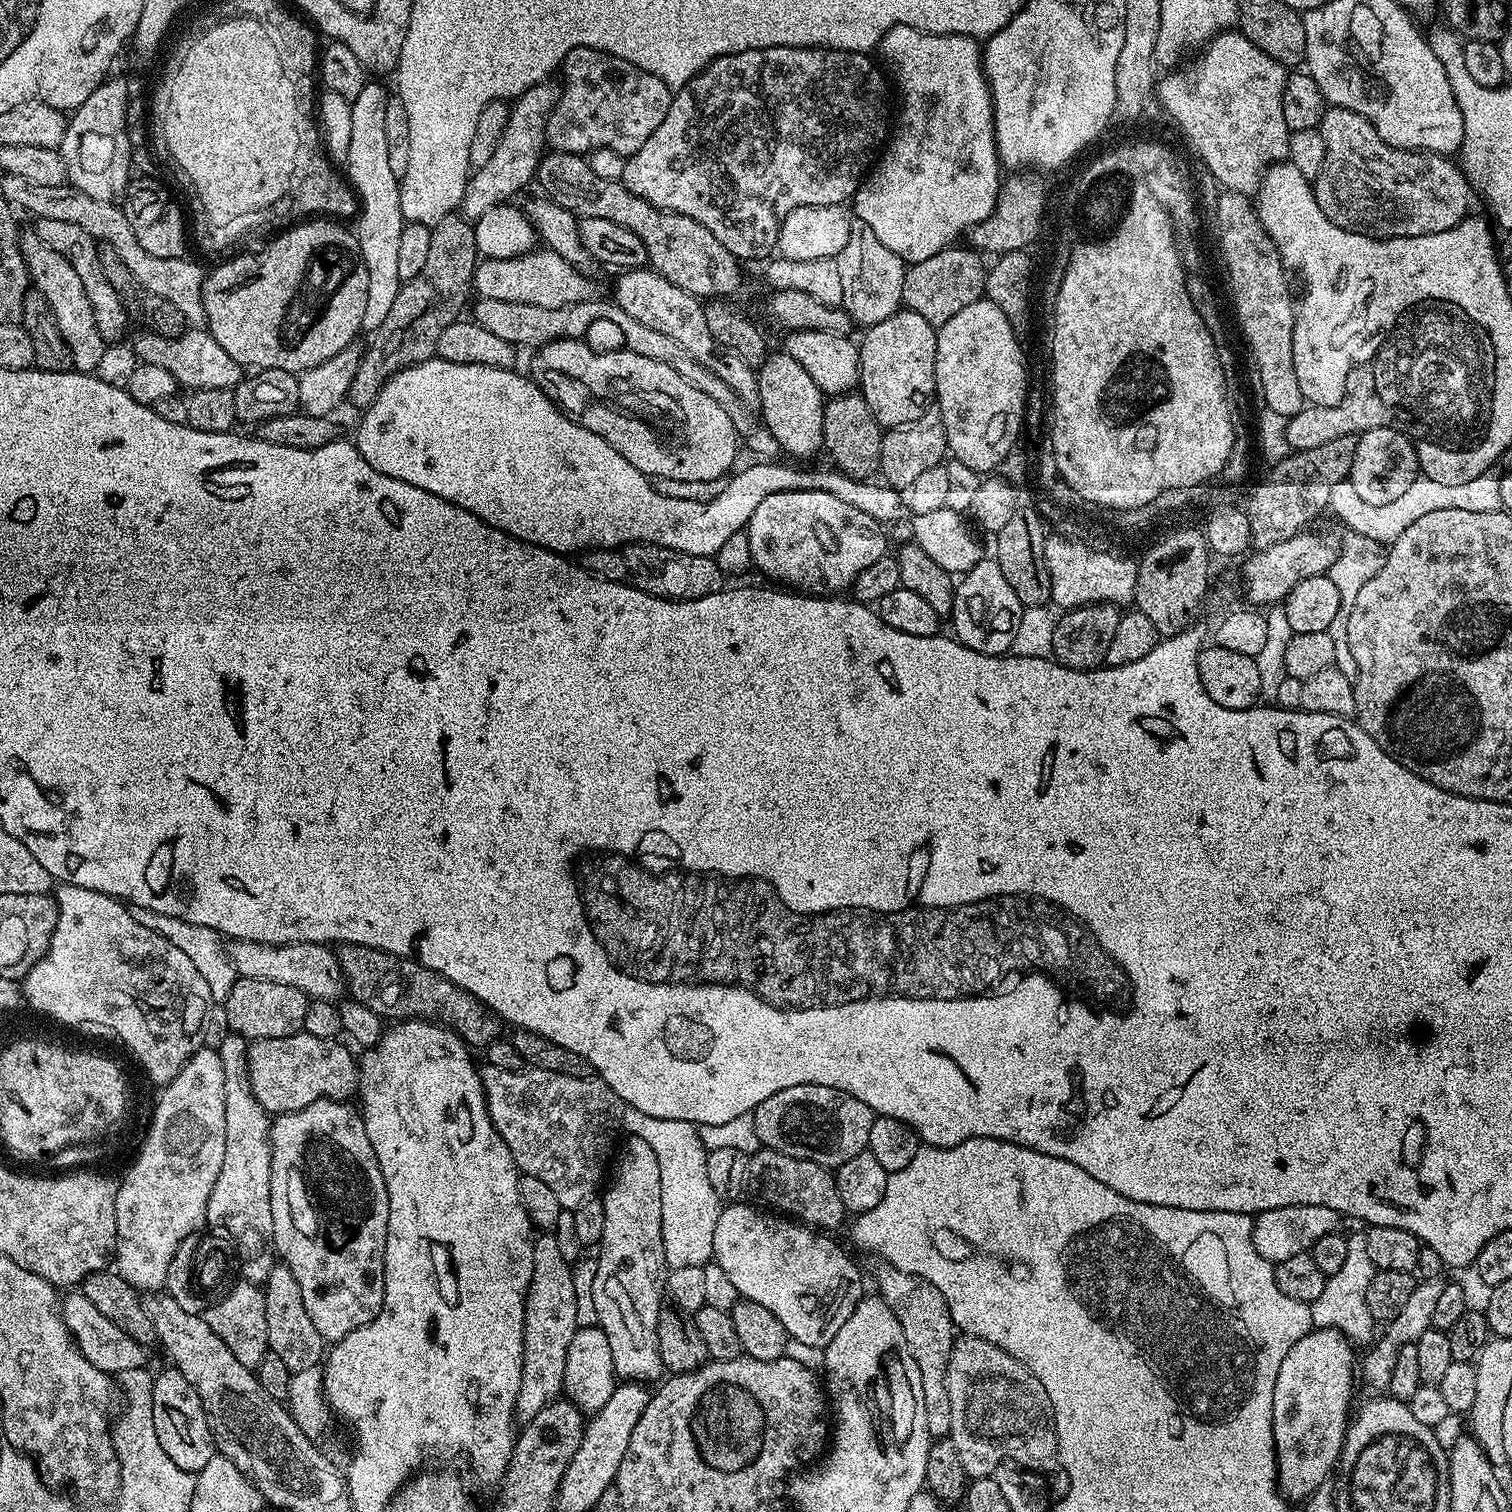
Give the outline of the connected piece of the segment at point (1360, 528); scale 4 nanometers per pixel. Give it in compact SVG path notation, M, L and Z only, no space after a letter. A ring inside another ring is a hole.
M1486 471L1471 482L1462 482L1459 486L1446 486L1443 482L1433 482L1422 474L1417 475L1409 488L1394 502L1386 502L1383 506L1373 506L1370 502L1362 502L1358 498L1358 490L1354 490L1351 480L1343 480L1330 490L1327 511L1333 512L1346 528L1351 532L1362 534L1366 538L1374 538L1374 542L1382 545L1393 544L1402 534L1402 530L1409 528L1422 514L1430 514L1434 510L1475 510L1478 514L1499 512L1500 506L1500 476Z

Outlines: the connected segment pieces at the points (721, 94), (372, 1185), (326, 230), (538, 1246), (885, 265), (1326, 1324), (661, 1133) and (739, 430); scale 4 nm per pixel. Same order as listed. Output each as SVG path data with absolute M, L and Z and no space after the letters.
M786 46L755 48L738 54L719 56L718 59L709 62L697 76L690 78L690 82L675 89L670 110L666 110L666 118L662 118L658 130L654 130L654 134L646 138L646 143L633 156L625 159L620 183L626 186L626 190L630 190L630 194L646 198L646 202L650 202L655 208L660 208L664 212L677 212L686 218L694 218L694 222L706 226L706 230L710 230L710 234L714 234L714 238L718 238L718 242L722 242L722 246L726 246L726 250L730 250L730 254L734 254L737 260L763 261L773 255L780 227L786 214L790 214L790 210L802 206L847 205L859 190L874 157L881 151L886 140L884 127L888 124L887 118L884 117L886 76L878 67L877 61L875 59L872 61L872 58L871 55L862 52L843 52L837 48L787 48Z
M319 1100L310 1102L297 1112L285 1112L271 1121L268 1130L268 1142L272 1145L272 1161L270 1162L270 1214L274 1214L274 1246L277 1257L294 1274L298 1282L298 1290L302 1294L302 1302L306 1302L306 1314L310 1314L310 1322L322 1334L325 1342L335 1342L346 1338L358 1326L366 1326L382 1310L384 1297L384 1251L386 1250L386 1226L390 1218L390 1202L386 1194L386 1182L382 1178L382 1170L378 1166L378 1158L374 1154L374 1146L370 1146L370 1138L366 1138L366 1126L363 1115L351 1103L342 1100Z
M328 218L297 223L269 239L261 252L236 256L205 275L204 324L214 342L234 362L253 364L256 370L277 368L299 374L326 362L326 358L334 358L334 354L350 347L356 335L361 335L367 296L366 263L355 235L340 224Z
M540 1234L533 1239L534 1274L524 1303L524 1361L522 1386L518 1386L515 1419L527 1422L564 1391L566 1354L577 1332L576 1294L573 1265L562 1258L553 1234Z
M859 222L853 223L846 246L842 246L834 259L842 273L842 307L852 319L853 325L871 326L886 322L886 318L901 311L904 302L902 282L906 265L902 258L898 258L898 254L894 254L894 250L889 250L882 246L882 242L878 242L874 230Z
M1358 1230L1354 1234L1351 1233L1348 1236L1346 1258L1338 1269L1338 1274L1325 1279L1322 1294L1318 1294L1318 1298L1310 1305L1313 1325L1317 1328L1334 1328L1343 1332L1353 1346L1371 1345L1374 1340L1374 1332L1372 1336L1374 1321L1370 1310L1366 1310L1366 1289L1370 1286L1370 1278L1374 1278L1377 1270L1374 1262L1370 1262L1364 1232Z
M625 1107L622 1128L628 1136L642 1138L654 1150L658 1158L658 1175L662 1178L662 1246L666 1250L666 1262L669 1269L678 1266L698 1266L703 1268L713 1259L714 1226L718 1226L718 1218L722 1201L710 1186L707 1173L708 1149L700 1140L700 1128L685 1120L674 1118L650 1118L650 1114L642 1114L642 1110Z
M480 298L477 301L476 313L474 313L476 323L482 325L486 330L490 330L490 334L494 334L495 337L502 338L514 346L521 346L520 344L539 346L555 340L578 340L587 337L586 334L591 328L604 327L603 347L605 349L624 349L634 354L642 354L642 358L650 358L650 362L662 362L662 366L670 366L670 370L674 370L674 374L678 374L678 378L690 382L690 386L694 386L694 390L702 390L702 394L706 394L706 398L714 398L714 402L718 402L718 406L722 406L722 410L726 410L726 418L730 418L739 443L743 447L745 444L756 455L753 457L764 460L774 460L779 457L781 451L777 440L757 418L753 409L749 405L743 404L738 398L738 394L734 394L734 390L730 390L730 386L726 386L726 382L722 382L722 378L718 378L716 374L706 370L706 366L702 366L702 362L695 361L677 340L669 338L667 334L662 334L662 330L654 330L651 326L638 322L638 318L630 318L630 314L626 314L626 310L619 308L611 299L593 298L557 308L530 306L526 302L502 302L494 298Z

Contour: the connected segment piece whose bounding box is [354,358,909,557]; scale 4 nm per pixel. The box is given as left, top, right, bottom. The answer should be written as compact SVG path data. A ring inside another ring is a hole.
M433 358L421 364L410 366L401 372L396 372L384 383L378 398L374 398L374 402L363 409L361 416L364 417L360 420L360 429L356 432L354 447L360 451L362 458L366 458L366 462L370 462L370 466L374 466L374 470L378 470L390 478L410 482L410 486L418 486L418 490L426 490L446 502L456 504L462 510L477 516L483 524L489 524L498 530L508 532L514 538L525 540L527 544L532 544L536 548L549 548L552 552L561 554L573 554L572 552L580 554L585 550L595 548L619 549L625 544L657 544L663 548L678 550L682 554L715 557L716 552L722 551L739 532L741 535L747 529L750 514L754 514L754 510L758 510L759 504L765 498L770 498L770 494L775 492L820 490L826 494L834 494L834 498L842 498L842 502L846 502L846 506L854 506L854 510L862 510L862 514L870 514L870 518L877 520L881 526L889 526L896 519L902 519L909 515L908 507L902 502L900 489L892 488L889 484L883 482L872 484L876 482L871 479L855 480L854 477L839 470L806 472L800 468L790 468L786 464L780 464L781 462L752 462L756 464L742 469L740 473L737 471L727 481L729 484L725 483L710 500L666 498L662 494L658 494L658 490L654 490L652 480L644 476L642 470L630 466L630 462L626 462L626 458L622 458L622 454L618 454L618 450L614 450L614 446L610 446L610 442L606 442L606 438L594 434L594 430L586 430L578 421L573 420L567 412L561 409L553 397L546 395L536 385L535 380L529 378L525 373L524 377L522 373L512 371L511 367L495 368L481 364L459 364L458 362L446 362L439 358Z

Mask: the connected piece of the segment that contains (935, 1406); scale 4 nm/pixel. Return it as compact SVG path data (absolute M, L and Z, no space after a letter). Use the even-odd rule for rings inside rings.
M886 1263L879 1267L876 1272L879 1295L883 1296L890 1310L894 1310L894 1318L898 1318L902 1326L906 1346L921 1374L929 1434L932 1438L947 1437L950 1430L950 1394L946 1388L946 1370L958 1332L950 1318L946 1298L942 1298L942 1293L935 1286L930 1286L926 1278L918 1278L918 1274L906 1274L906 1270L898 1270Z

